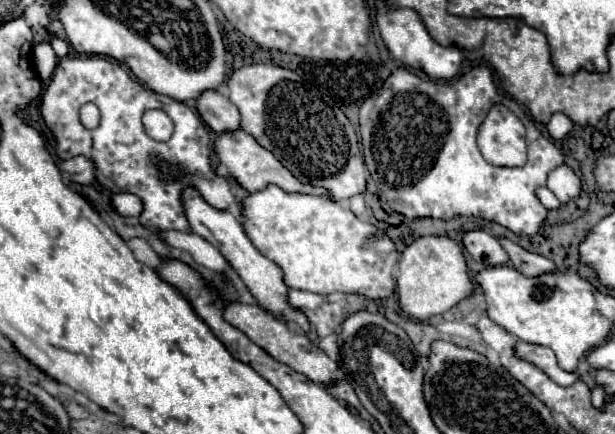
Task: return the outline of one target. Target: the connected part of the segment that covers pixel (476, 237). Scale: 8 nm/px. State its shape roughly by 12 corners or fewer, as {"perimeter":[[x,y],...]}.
{"perimeter":[[467,232],[465,250],[475,262],[501,266],[509,262],[499,240],[487,232]]}

